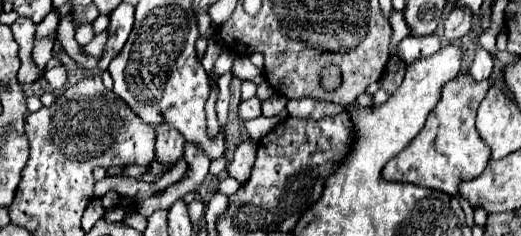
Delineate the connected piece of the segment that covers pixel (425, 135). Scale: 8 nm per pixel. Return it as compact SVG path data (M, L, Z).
M459 74L455 80L447 82L439 104L427 118L425 128L407 144L407 148L403 148L395 158L387 162L387 166L383 168L383 178L393 182L419 184L457 196L459 182L481 174L491 158L487 144L475 130L475 114L487 90L489 80L477 82L469 74Z

